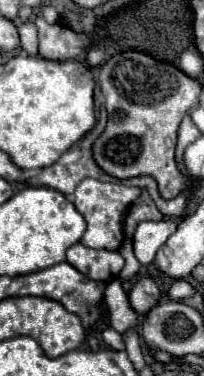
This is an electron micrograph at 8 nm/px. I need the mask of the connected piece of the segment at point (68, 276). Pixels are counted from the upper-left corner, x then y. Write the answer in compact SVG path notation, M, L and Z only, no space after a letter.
M59 263L53 267L47 267L43 271L35 271L29 275L19 277L23 287L19 289L17 295L39 295L39 297L47 297L47 299L55 299L59 303L63 303L63 307L75 315L81 317L83 325L89 329L93 323L97 323L101 319L101 315L105 313L105 305L101 301L103 295L103 287L105 283L97 283L87 279L85 275L81 275L75 267L71 267L69 263Z

